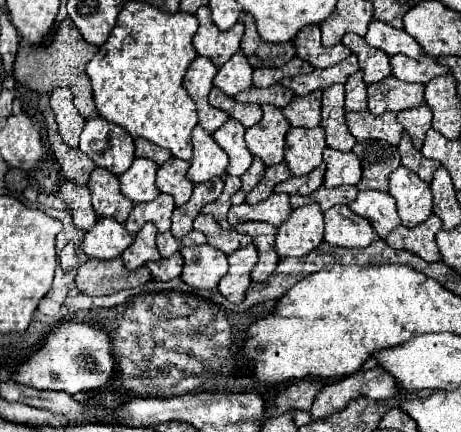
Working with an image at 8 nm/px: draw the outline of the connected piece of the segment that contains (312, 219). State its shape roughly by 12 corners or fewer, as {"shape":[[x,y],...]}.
{"shape":[[307,204],[277,228],[275,252],[305,256],[323,242],[323,212]]}

